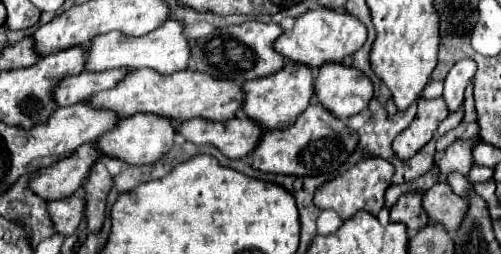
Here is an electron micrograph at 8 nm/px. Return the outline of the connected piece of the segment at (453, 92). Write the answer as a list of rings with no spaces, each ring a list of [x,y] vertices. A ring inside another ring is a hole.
[[[471,58],[457,61],[455,67],[449,71],[449,75],[445,79],[445,91],[443,91],[443,99],[445,99],[447,107],[449,107],[449,113],[455,113],[463,105],[465,87],[473,79],[475,71],[477,71],[477,65]]]

